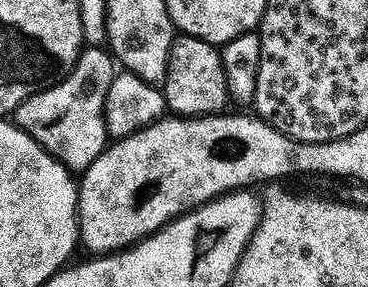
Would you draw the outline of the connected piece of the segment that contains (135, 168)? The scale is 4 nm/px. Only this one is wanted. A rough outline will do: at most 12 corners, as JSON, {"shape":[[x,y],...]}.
{"shape":[[166,116],[81,175],[80,238],[121,252],[253,178],[289,179],[251,118]]}

